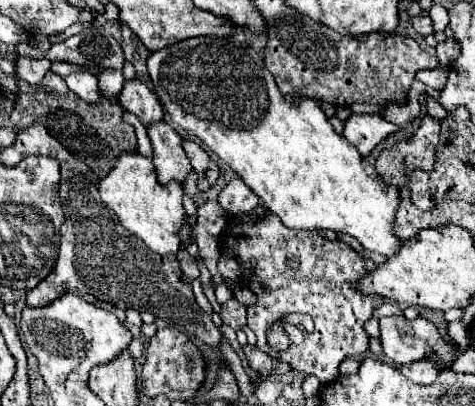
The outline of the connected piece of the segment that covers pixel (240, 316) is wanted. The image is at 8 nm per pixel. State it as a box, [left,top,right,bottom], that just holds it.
[221,298,247,330]

